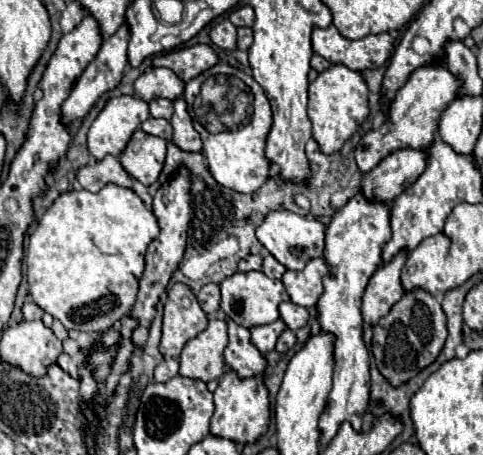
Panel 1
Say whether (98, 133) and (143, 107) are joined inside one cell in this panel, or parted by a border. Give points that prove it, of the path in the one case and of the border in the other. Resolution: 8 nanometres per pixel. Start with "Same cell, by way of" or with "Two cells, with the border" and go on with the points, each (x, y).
Same cell, by way of (115, 119)

